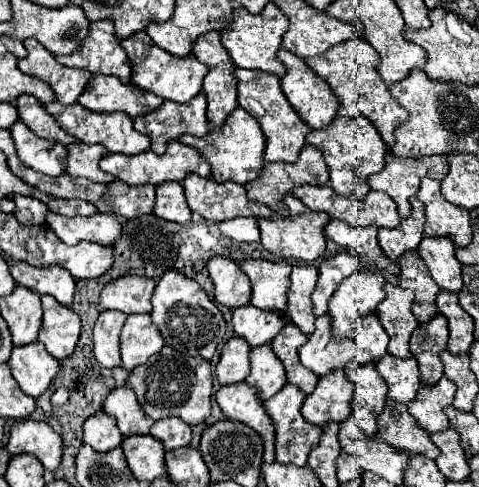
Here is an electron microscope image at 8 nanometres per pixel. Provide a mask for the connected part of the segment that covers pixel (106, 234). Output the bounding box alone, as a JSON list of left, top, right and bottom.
[46,211,122,245]

